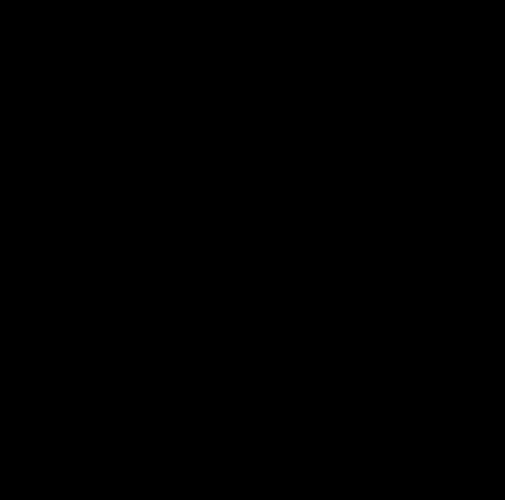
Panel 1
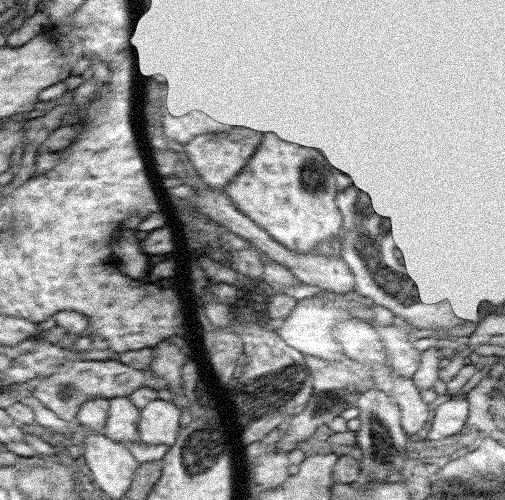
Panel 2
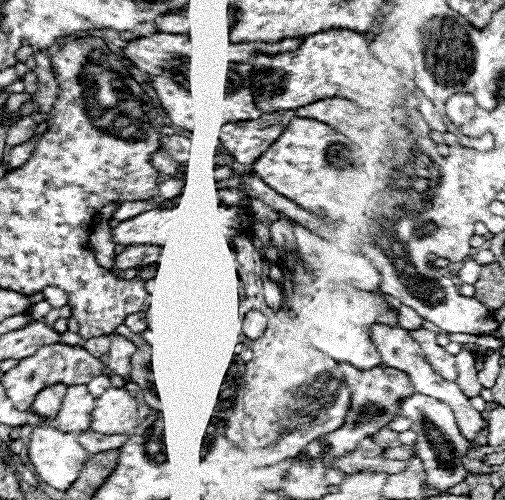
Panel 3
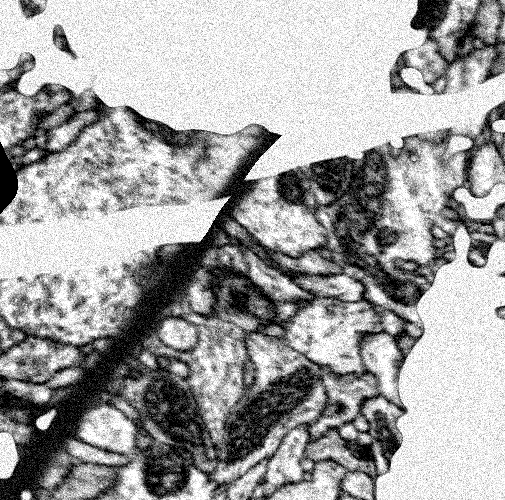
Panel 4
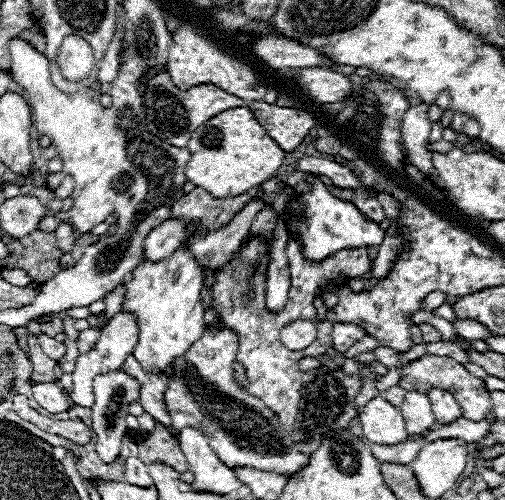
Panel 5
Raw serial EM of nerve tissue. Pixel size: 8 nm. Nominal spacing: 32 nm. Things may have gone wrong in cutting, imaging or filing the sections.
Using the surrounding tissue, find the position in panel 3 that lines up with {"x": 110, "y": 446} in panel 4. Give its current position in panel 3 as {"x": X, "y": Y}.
{"x": 116, "y": 428}

